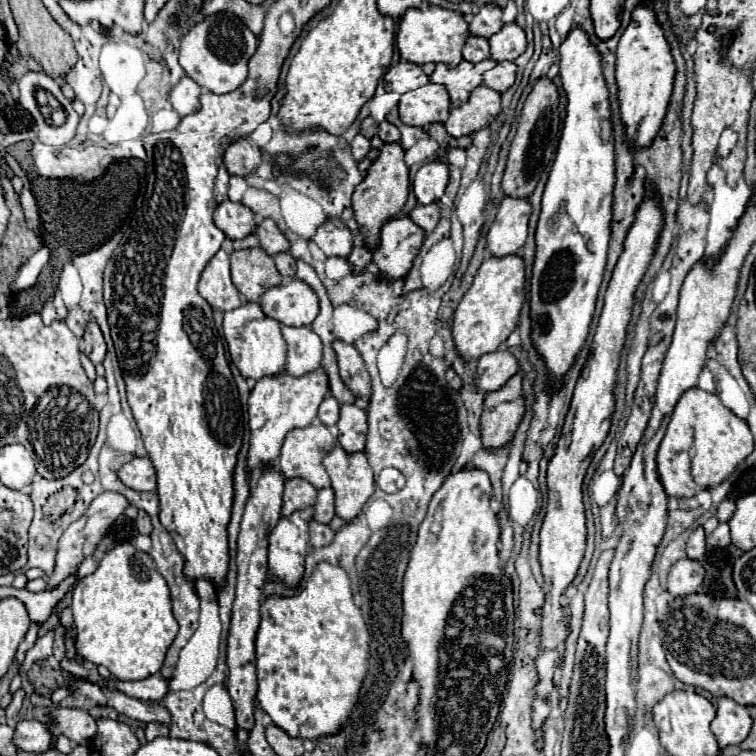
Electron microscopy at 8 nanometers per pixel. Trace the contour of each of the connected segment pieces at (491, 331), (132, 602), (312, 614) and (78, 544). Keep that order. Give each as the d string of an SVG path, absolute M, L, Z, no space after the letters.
M507 256L485 260L477 270L471 288L461 298L451 324L455 350L461 356L461 360L479 360L483 354L499 350L501 344L509 338L509 334L515 330L523 302L525 302L523 258Z
M125 542L109 550L97 570L85 576L73 592L77 654L97 666L107 666L117 680L143 680L157 674L179 630L171 612L171 594L153 558Z
M321 562L315 566L305 588L295 596L271 594L261 604L261 624L257 630L257 700L271 716L273 724L293 738L319 738L335 734L339 722L347 720L359 696L361 682L369 668L369 630L361 610L353 604L349 576L343 568Z
M103 492L99 498L95 498L95 502L91 502L91 506L89 506L87 512L83 514L83 518L75 520L75 522L63 532L63 536L59 538L59 544L57 544L57 566L55 566L53 574L47 578L47 590L57 588L65 578L69 578L69 576L73 576L73 574L77 572L77 568L81 566L81 562L93 554L95 546L99 544L99 540L103 538L103 534L107 532L107 528L125 512L127 504L129 504L129 502L127 502L121 494Z

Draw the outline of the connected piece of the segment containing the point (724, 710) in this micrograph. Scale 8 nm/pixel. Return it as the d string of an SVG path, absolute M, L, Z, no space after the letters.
M729 698L717 700L717 718L711 724L711 730L717 736L721 748L729 744L741 744L749 736L751 726L753 720L745 706L739 706Z

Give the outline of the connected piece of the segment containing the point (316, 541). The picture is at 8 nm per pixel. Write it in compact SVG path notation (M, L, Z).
M315 518L309 520L309 534L311 534L313 548L327 546L327 542L331 542L331 538L335 536L335 532L329 528L329 524L319 524Z

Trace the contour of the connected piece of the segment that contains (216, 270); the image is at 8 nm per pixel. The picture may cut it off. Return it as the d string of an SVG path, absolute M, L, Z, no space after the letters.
M219 250L205 266L199 280L199 294L219 310L233 310L241 306L239 290L233 286L229 276L229 254Z

